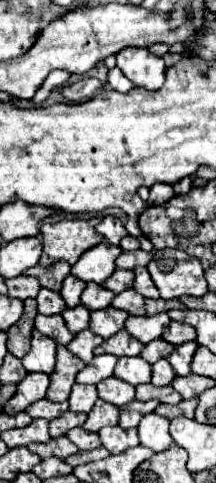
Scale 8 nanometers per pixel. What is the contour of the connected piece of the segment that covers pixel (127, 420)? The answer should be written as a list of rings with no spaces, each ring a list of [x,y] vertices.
[[[157,399],[151,401],[131,401],[121,407],[121,417],[119,417],[119,427],[131,429],[139,425],[139,419],[147,413],[153,413],[153,409],[159,405]]]

